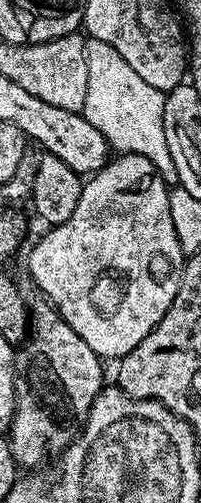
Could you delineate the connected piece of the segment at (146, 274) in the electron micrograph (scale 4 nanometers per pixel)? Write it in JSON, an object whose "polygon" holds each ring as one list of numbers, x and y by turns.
{"polygon":[[144,155,115,156,83,184,71,217,63,225,45,231,30,253,30,277,38,284,37,292,57,309,72,331,96,351,99,359,121,359,128,351,140,347,156,323,164,319,168,307,172,307,172,299,176,299,176,291,180,291,184,264,180,239,176,239,176,227,172,227,170,189,160,171,156,171]]}

